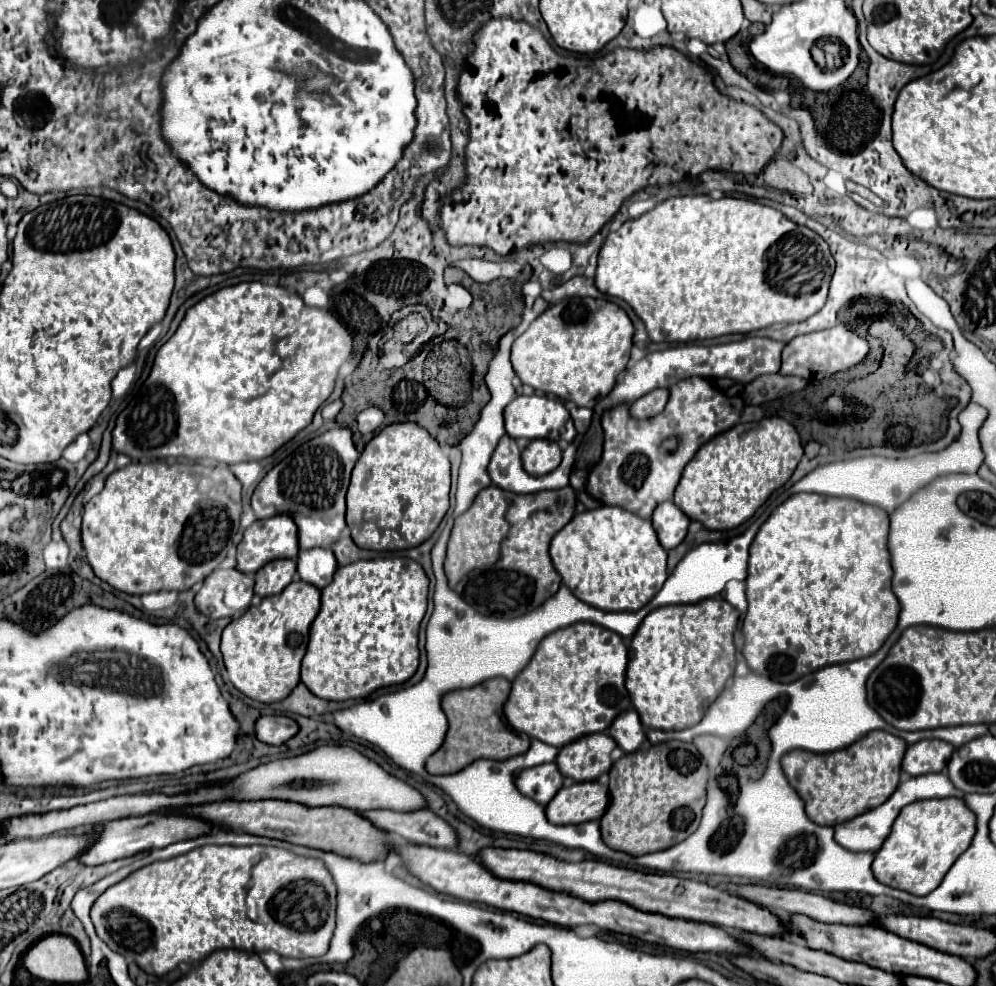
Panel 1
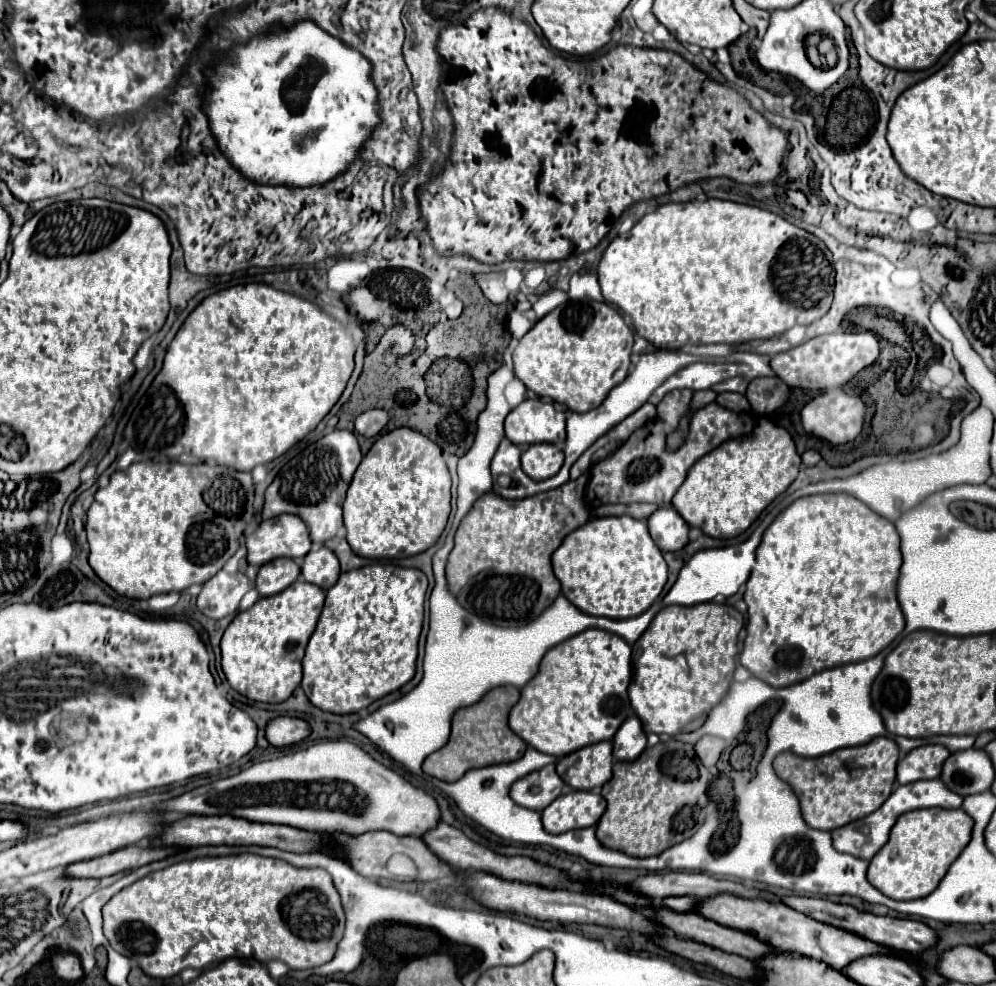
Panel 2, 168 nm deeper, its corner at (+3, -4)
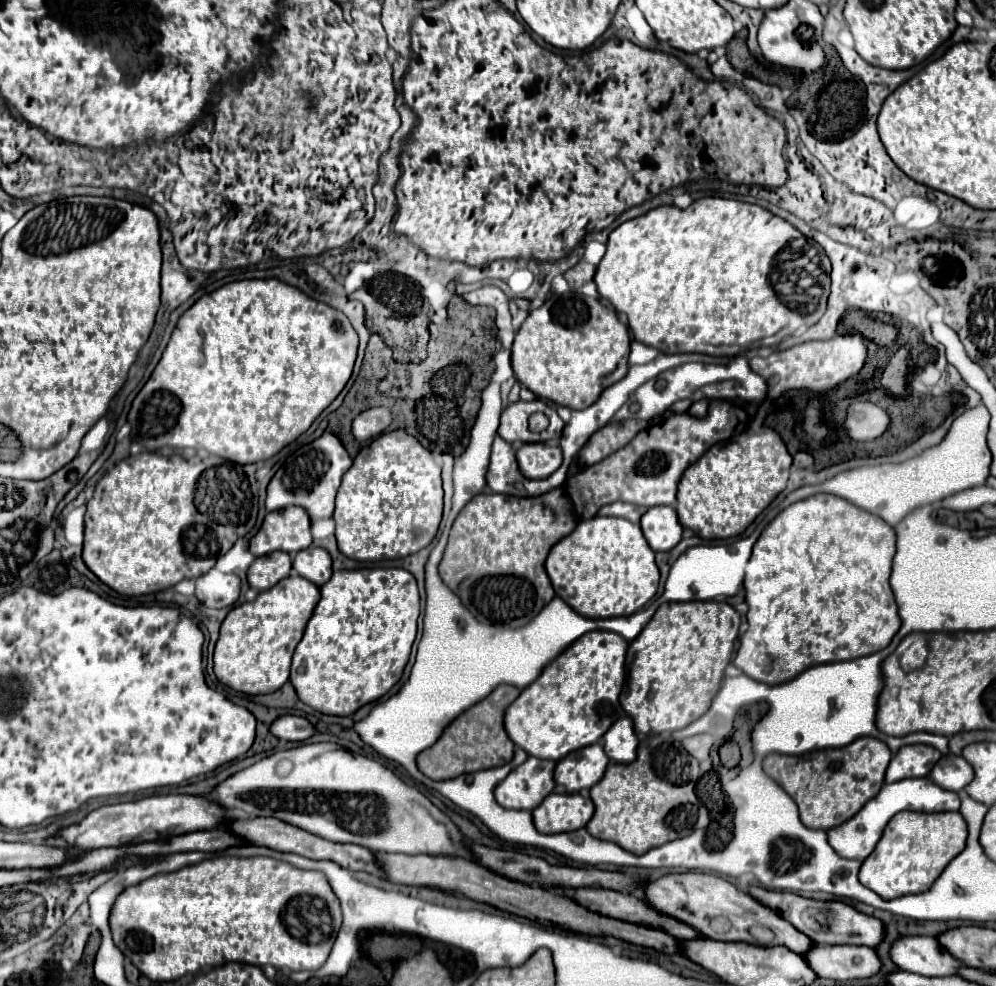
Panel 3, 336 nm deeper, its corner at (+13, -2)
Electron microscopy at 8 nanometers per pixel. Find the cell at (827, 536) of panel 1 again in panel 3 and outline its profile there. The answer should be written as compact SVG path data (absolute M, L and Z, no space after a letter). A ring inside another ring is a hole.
M816 493L814 497L808 497L808 499L802 499L798 503L788 505L784 511L780 511L766 525L766 529L762 531L762 535L758 537L758 541L752 549L752 557L748 561L746 577L744 577L746 603L748 603L748 613L746 613L748 631L740 639L740 649L734 657L734 665L756 681L762 681L762 683L768 683L768 685L778 685L778 683L786 683L786 681L794 679L796 675L800 675L808 667L814 667L814 665L820 665L820 663L834 663L834 661L848 661L848 659L856 659L856 657L866 657L870 653L884 649L892 641L896 631L900 629L900 617L898 617L894 593L892 593L890 583L888 583L894 553L896 553L894 529L886 521L882 521L880 517L852 505L850 501L846 501L842 497L834 497L830 493Z

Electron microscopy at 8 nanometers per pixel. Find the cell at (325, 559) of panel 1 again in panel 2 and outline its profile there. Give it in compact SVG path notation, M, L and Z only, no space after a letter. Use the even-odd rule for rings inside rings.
M316 547L304 557L302 577L308 583L314 583L320 589L328 591L338 581L338 575L340 575L338 557L328 547Z

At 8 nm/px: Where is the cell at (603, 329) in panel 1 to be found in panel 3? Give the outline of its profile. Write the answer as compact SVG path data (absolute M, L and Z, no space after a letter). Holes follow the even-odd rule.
M570 291L564 295L552 295L540 307L528 313L512 345L512 369L516 379L538 397L564 405L568 409L586 409L598 399L598 395L606 387L610 387L612 383L620 381L626 375L628 353L630 353L630 335L626 325L618 321L616 313L604 307L594 297Z

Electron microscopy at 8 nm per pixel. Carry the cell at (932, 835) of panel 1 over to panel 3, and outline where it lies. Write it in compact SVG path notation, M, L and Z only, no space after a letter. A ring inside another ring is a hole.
M904 811L902 815L894 815L890 827L886 827L874 855L862 863L860 869L860 883L878 893L882 899L894 899L908 893L924 893L936 881L940 871L964 849L966 845L966 821L958 811L944 811L944 813L914 813Z

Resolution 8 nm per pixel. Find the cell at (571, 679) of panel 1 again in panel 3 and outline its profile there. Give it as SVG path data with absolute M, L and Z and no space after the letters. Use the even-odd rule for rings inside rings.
M590 631L550 661L542 675L530 683L506 709L508 737L528 755L560 761L570 751L598 743L614 721L624 715L618 695L624 685L624 657L628 641L618 633Z

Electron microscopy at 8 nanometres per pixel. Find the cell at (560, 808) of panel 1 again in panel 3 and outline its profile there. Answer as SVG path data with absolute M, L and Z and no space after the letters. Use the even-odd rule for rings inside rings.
M550 793L534 811L534 825L540 833L564 833L586 827L594 815L592 799L580 793Z

